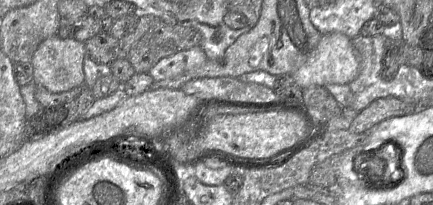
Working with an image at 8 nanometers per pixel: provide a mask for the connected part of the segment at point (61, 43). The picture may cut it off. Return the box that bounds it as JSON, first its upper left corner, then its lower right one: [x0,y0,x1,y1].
[31,35,85,93]

